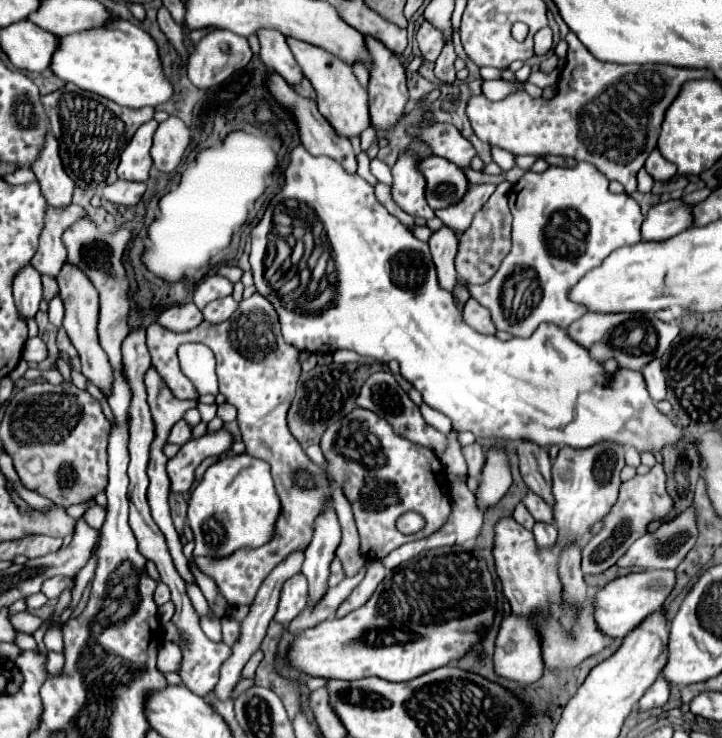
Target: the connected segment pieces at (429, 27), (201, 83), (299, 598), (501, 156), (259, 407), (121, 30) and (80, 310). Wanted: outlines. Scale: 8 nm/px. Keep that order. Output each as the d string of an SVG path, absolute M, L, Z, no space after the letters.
M424 21L416 33L416 41L422 57L426 61L436 61L444 47L444 33L438 27L434 27L430 21Z
M214 29L214 31L206 33L194 45L194 51L190 53L190 59L188 59L188 65L186 65L188 79L198 89L208 89L208 87L214 87L214 85L222 83L224 79L228 79L238 69L246 67L250 59L252 59L252 51L250 51L250 45L248 45L246 37L240 37L240 35L236 35L232 31L224 31L224 29Z
M298 573L290 577L282 587L274 621L290 623L306 607L306 599L308 599L308 583L304 583L304 575Z
M492 145L492 161L502 169L502 171L508 171L514 167L514 155L510 151L504 151L500 147L494 147Z
M256 291L250 299L242 299L238 311L220 325L204 321L200 327L196 327L196 331L186 333L174 333L158 323L150 325L146 329L146 345L152 355L152 367L158 371L160 377L166 379L166 385L168 389L172 389L176 399L198 399L192 381L180 371L176 355L176 349L182 343L190 341L204 343L214 351L219 392L230 405L238 409L238 423L246 453L272 465L272 479L282 501L276 539L272 539L272 543L266 543L264 547L252 551L236 551L236 555L228 559L210 561L204 557L196 557L198 567L218 583L222 595L230 601L230 605L238 605L240 601L242 605L250 605L262 581L280 561L284 561L294 551L306 551L314 535L314 521L322 513L326 499L332 499L332 485L324 467L312 463L300 443L288 431L286 413L292 405L296 383L300 379L300 351L282 339L278 315L272 303L268 303L268 299Z
M118 17L104 23L104 27L60 37L50 71L64 83L74 83L84 91L104 95L126 107L156 107L172 95L172 85L164 77L156 41L138 25Z
M64 263L62 271L58 273L56 279L58 279L58 285L60 285L60 299L64 301L64 307L66 307L62 327L66 329L68 337L72 339L72 345L78 351L78 357L80 357L80 363L82 363L82 375L86 375L86 379L92 385L96 385L104 393L104 397L110 397L112 383L114 383L114 371L110 367L108 355L104 353L104 349L98 343L98 331L96 331L98 305L100 305L98 303L98 291L92 285L92 281L86 277L86 273L80 267L70 265L70 263Z

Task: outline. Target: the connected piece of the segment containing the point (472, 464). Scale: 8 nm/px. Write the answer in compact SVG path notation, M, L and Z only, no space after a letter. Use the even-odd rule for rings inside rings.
M472 443L468 447L462 449L466 461L468 461L468 475L470 477L478 477L484 463L486 463L486 455L484 455L484 447L480 443Z

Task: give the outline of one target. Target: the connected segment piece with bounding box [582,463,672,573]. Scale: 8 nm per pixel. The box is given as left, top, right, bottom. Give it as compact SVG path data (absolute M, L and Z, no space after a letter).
M658 463L654 469L650 469L646 475L636 475L630 481L622 483L620 487L620 497L612 511L604 517L604 527L600 533L596 533L588 545L582 551L582 571L584 573L604 573L616 561L624 555L624 551L646 533L646 527L650 521L656 521L672 509L672 499L666 491L666 475L662 465Z

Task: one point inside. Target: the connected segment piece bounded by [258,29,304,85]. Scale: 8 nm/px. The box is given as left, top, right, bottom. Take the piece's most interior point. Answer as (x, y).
(275, 53)

